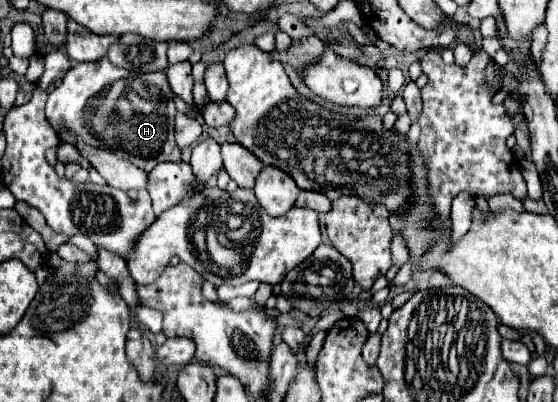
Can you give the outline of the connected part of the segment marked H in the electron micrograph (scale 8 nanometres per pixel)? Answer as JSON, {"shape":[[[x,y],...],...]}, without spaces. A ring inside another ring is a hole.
{"shape":[[[107,57],[95,63],[77,63],[75,67],[71,67],[61,85],[55,87],[55,91],[49,95],[45,107],[47,119],[57,125],[57,129],[59,123],[65,123],[65,129],[61,131],[63,141],[73,143],[75,137],[81,137],[85,143],[95,147],[117,145],[103,149],[121,153],[147,173],[161,161],[181,161],[181,149],[177,147],[173,135],[175,113],[177,109],[173,103],[173,91],[167,83],[165,71],[127,71],[115,67]],[[123,91],[127,93],[123,95]]]}

